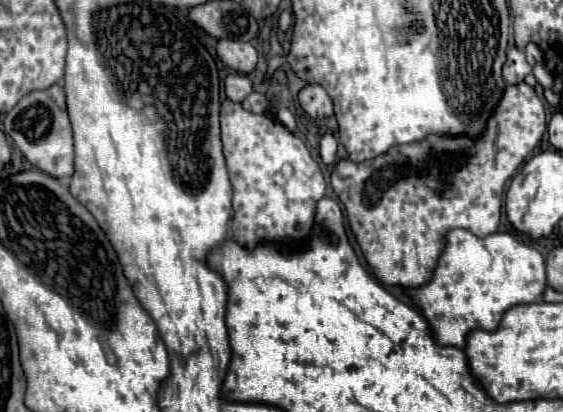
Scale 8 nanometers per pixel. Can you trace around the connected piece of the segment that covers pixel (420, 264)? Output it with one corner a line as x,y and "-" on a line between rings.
522,81
518,85
506,87
502,101
498,103
484,135
478,141
468,137
428,135
422,143
398,145
382,157
364,163
338,161
338,165
334,165
330,183
346,207
350,229
356,235
356,241
376,279
384,285
400,285
408,289
422,287
434,273
438,257
446,247
448,231
462,227
478,237
496,233
500,225
504,185
516,173
520,163
530,155
530,151
540,143
544,131
544,103
534,87

